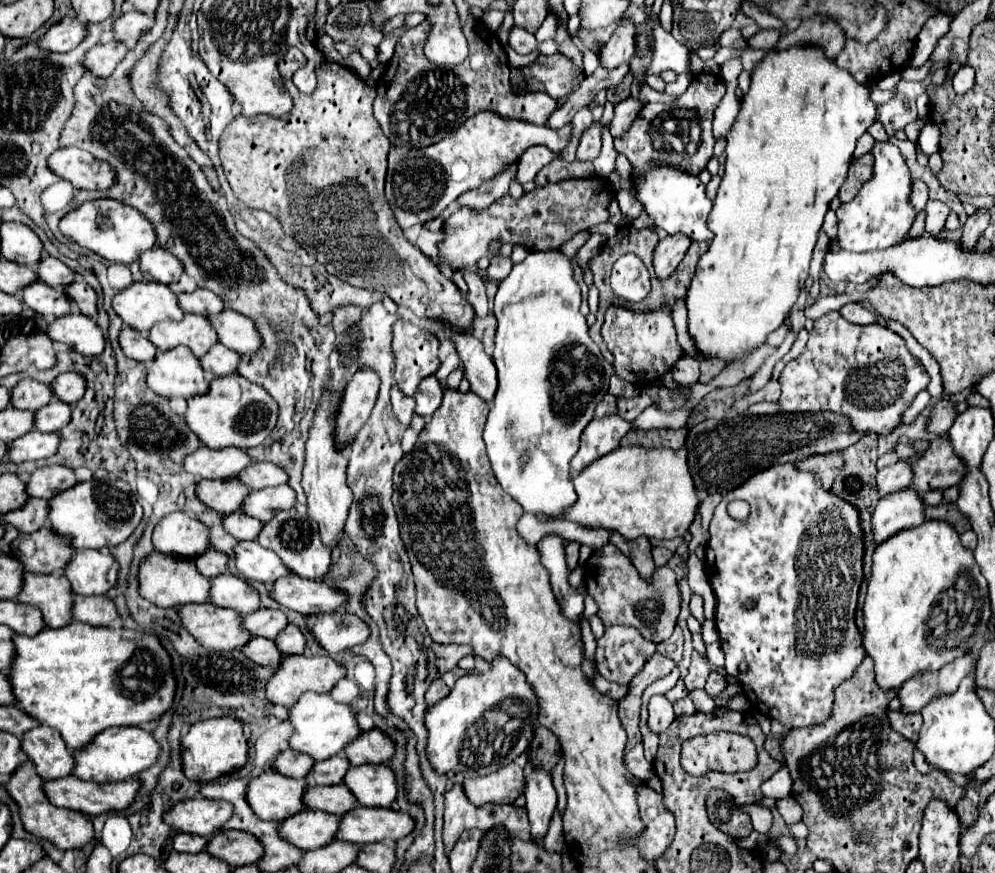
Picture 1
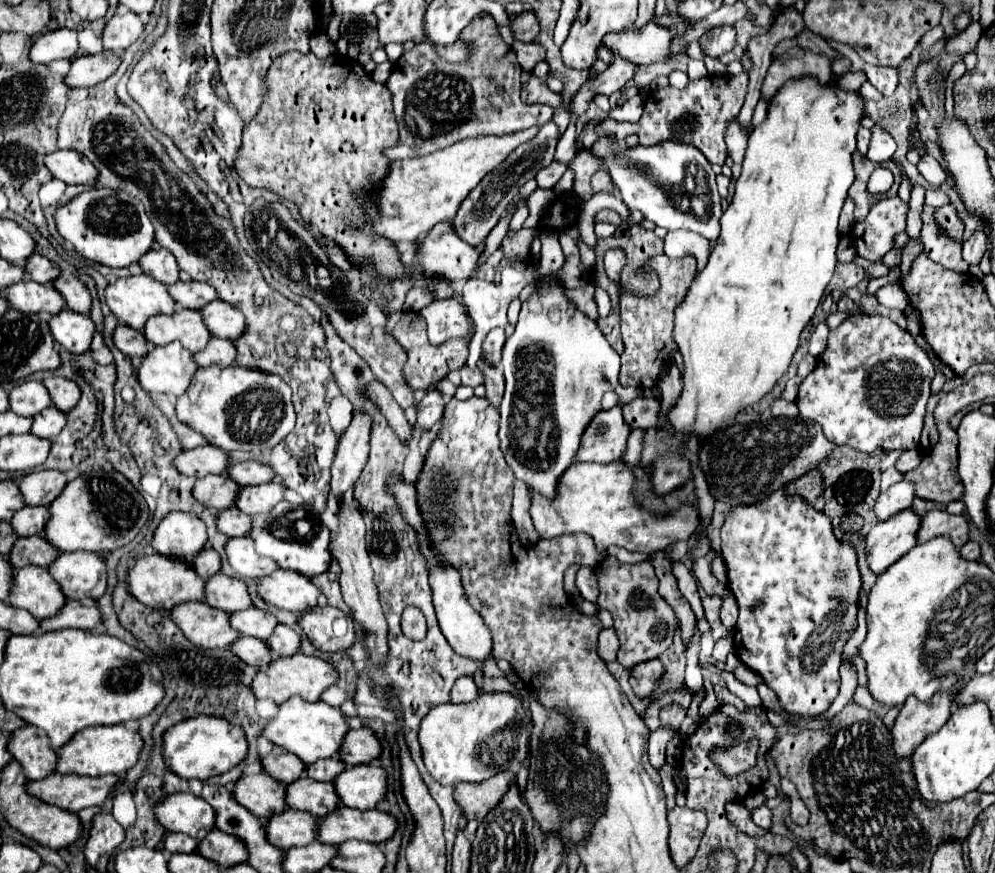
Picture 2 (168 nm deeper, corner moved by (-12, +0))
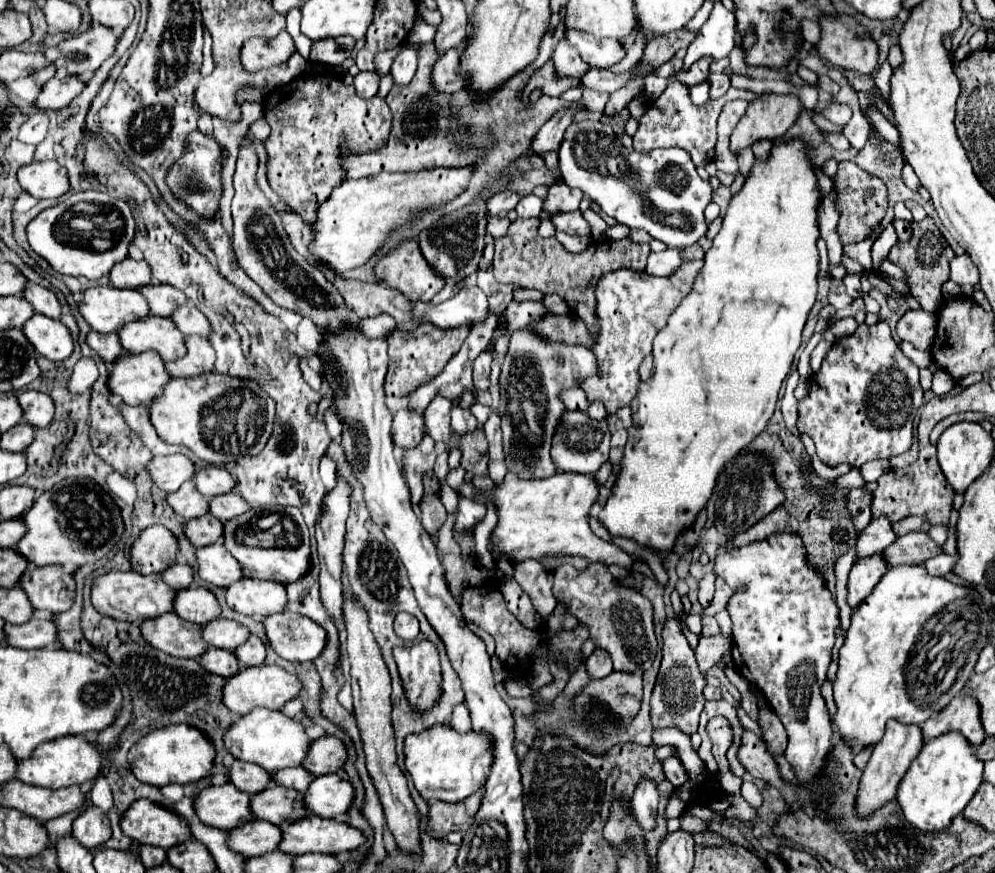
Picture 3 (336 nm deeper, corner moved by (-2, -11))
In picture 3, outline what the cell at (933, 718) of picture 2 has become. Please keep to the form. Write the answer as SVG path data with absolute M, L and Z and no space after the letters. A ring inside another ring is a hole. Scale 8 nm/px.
M890 720L886 724L886 734L876 744L868 760L868 766L864 768L864 774L862 774L862 782L858 790L858 814L860 816L870 816L874 808L880 808L886 800L892 800L896 796L898 780L902 780L902 776L906 774L906 768L912 764L914 756L920 754L922 746L924 746L924 740L922 740L922 732L918 726L902 724L898 720Z

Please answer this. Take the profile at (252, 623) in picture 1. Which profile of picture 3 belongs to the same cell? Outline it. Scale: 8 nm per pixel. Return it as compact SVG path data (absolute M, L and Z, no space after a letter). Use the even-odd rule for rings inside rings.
M218 618L204 626L202 636L208 642L208 646L236 650L240 644L246 642L246 638L250 636L250 630L240 622L234 622L228 618Z

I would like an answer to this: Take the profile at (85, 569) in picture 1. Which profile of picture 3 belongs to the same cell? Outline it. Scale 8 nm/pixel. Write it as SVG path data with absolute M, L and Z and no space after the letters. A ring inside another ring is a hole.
M30 566L20 584L38 610L60 614L66 612L76 598L76 580L62 566Z

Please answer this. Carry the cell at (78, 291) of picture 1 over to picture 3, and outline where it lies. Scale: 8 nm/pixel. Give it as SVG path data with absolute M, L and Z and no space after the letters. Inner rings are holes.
M28 284L26 290L22 292L22 296L34 306L36 312L52 318L52 320L60 320L62 316L62 304L60 300L56 298L56 294L44 286L34 286L34 284Z

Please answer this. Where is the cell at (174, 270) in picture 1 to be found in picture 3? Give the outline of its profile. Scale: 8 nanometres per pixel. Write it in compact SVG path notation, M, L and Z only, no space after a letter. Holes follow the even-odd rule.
M126 258L122 264L116 264L110 272L110 282L112 286L118 288L142 288L146 284L150 284L152 280L152 272L148 262L144 260L132 260Z

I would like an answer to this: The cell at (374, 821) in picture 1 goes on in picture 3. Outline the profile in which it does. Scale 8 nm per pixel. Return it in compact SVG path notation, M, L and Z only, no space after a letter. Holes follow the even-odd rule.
M306 816L306 820L282 830L282 846L278 848L292 856L308 852L340 854L366 844L366 836L358 828L336 820L322 820L320 816Z

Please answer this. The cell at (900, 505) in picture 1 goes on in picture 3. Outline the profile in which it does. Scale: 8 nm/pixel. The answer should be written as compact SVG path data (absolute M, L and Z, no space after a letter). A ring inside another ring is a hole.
M882 554L856 558L854 566L850 570L850 584L848 584L848 604L850 608L856 608L880 582L880 578L886 574L890 566L886 564Z

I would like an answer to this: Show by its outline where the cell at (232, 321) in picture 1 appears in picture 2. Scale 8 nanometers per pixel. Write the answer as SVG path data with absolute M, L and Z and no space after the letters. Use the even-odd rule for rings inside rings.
M220 299L204 305L200 313L202 313L204 325L214 337L234 341L240 337L240 333L244 333L244 315Z

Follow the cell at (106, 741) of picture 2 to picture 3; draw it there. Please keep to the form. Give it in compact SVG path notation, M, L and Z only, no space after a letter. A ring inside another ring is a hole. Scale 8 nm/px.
M62 736L58 740L50 740L50 744L40 744L34 750L34 756L20 760L18 766L18 780L44 786L44 788L68 788L72 784L84 784L88 780L96 780L102 770L102 752L98 750L96 742L90 742L84 736Z

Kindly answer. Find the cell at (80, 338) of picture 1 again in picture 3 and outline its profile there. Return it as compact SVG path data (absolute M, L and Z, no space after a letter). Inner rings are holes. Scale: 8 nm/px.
M34 314L26 324L24 324L24 334L26 338L34 344L36 352L46 356L48 360L62 362L74 352L74 340L70 330L58 322L50 320L48 316Z

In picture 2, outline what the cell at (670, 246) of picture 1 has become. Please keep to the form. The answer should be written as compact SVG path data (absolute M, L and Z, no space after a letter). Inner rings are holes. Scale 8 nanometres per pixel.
M666 255L652 257L644 269L652 269L660 277L660 291L652 297L638 297L628 289L620 289L620 317L622 317L622 341L624 353L620 367L620 385L630 385L636 389L654 389L658 377L670 367L670 351L676 349L672 329L674 329L674 309L684 299L692 279L696 277L696 259L670 259Z

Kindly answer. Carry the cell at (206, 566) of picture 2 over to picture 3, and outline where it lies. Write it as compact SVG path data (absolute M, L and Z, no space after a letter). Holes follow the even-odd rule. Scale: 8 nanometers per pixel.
M174 564L174 568L168 568L164 574L166 584L170 584L170 588L174 590L182 590L188 588L194 580L194 570L188 564Z

